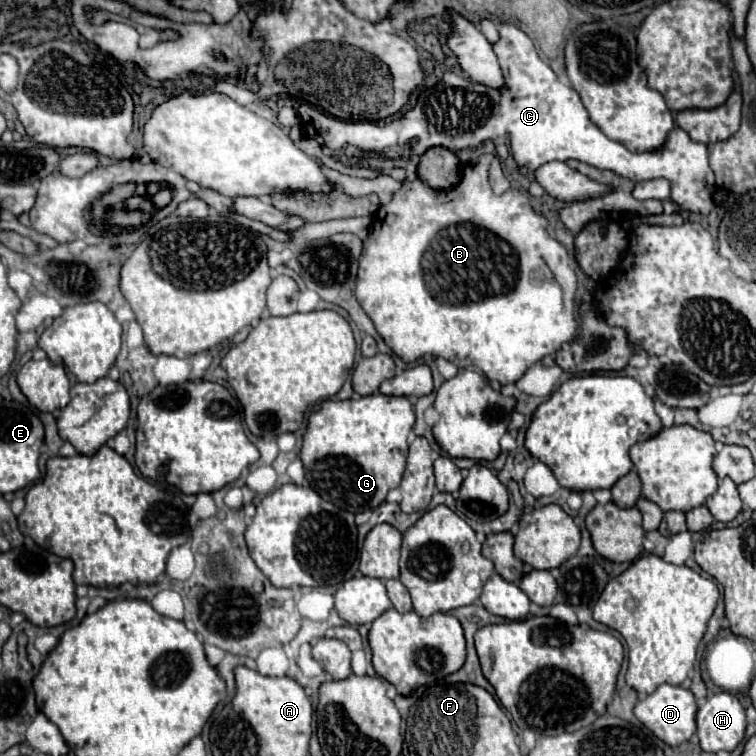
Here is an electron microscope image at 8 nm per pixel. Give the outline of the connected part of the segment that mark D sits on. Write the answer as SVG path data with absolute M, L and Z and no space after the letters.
M661 685L655 693L647 695L645 699L641 699L635 705L635 717L649 731L653 731L661 741L665 741L671 747L677 747L683 741L689 741L691 735L697 731L695 713L697 713L695 695L689 689L685 689L685 687L673 687L673 685Z

